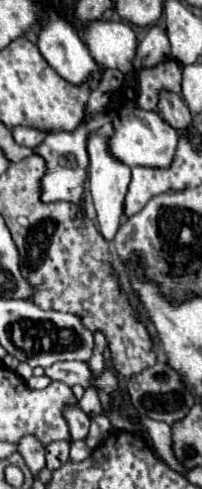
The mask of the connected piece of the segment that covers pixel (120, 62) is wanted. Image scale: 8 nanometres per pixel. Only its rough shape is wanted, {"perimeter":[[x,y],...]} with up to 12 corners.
{"perimeter":[[129,24],[83,28],[103,68],[133,72],[139,40]]}

